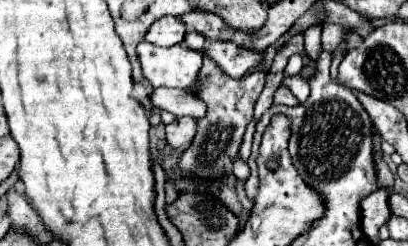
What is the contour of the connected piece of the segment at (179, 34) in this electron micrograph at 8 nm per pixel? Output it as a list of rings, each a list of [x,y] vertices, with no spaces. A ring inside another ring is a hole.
[[[160,17],[156,19],[148,33],[146,33],[146,41],[160,45],[160,47],[170,47],[182,41],[182,37],[186,35],[186,25],[178,19],[178,17]]]

